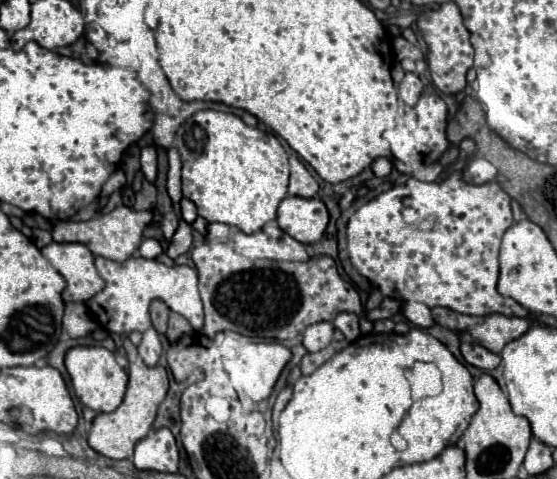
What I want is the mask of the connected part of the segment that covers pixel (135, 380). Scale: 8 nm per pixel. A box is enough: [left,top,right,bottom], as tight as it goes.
[88,339,168,459]

